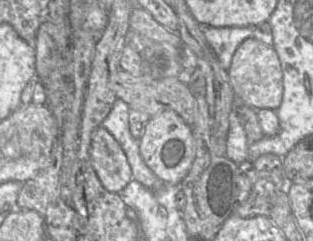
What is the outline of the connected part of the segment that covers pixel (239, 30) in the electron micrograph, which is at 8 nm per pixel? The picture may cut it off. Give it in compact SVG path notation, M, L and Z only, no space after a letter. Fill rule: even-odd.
M201 25L205 39L217 56L221 66L228 70L233 55L239 45L248 38L253 38L255 26L213 27Z

